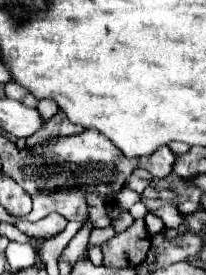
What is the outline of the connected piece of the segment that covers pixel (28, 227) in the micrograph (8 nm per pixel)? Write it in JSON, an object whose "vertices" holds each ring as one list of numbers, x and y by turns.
{"vertices":[[54,214,58,220,54,220,52,216,38,220,38,222,28,222,28,220,18,220,16,228,20,232,24,232,26,236,34,236,34,238,50,238,54,234,58,234,60,230,64,230,66,220,60,214]]}

